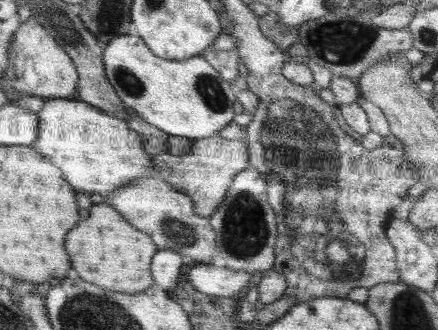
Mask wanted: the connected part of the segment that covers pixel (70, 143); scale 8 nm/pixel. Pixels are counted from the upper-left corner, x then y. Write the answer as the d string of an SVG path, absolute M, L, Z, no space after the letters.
M76 98L74 99L46 99L38 112L39 128L37 128L37 138L32 143L32 147L37 153L40 153L56 165L65 177L69 185L81 192L93 195L99 200L113 190L131 180L158 175L155 165L151 161L151 156L146 152L146 144L137 131L133 131L127 121L111 117L106 112L88 105Z

